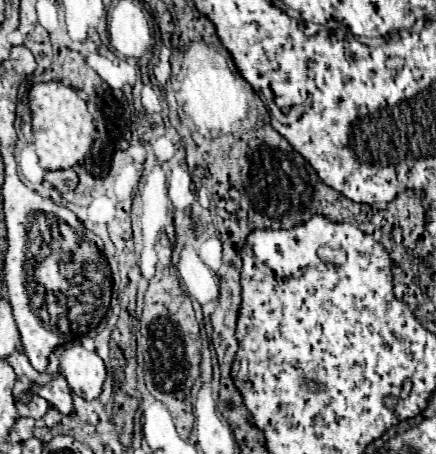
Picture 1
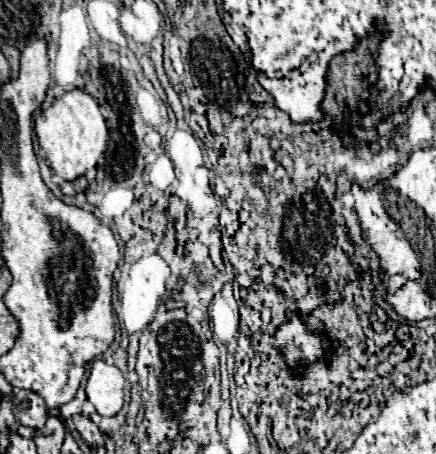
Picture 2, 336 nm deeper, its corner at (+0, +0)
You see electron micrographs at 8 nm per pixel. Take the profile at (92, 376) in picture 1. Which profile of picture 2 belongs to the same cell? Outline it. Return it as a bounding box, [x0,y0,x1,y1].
[86,360,124,416]

